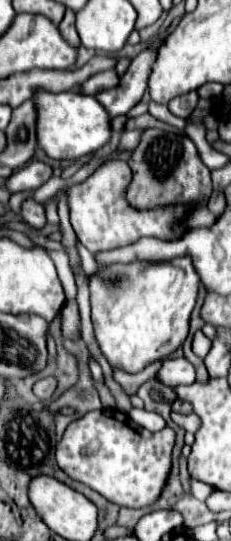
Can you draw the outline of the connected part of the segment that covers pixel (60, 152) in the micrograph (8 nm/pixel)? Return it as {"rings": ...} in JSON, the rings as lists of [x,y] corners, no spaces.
{"rings":[[[74,91],[34,93],[34,109],[38,109],[38,145],[52,159],[78,159],[90,151],[98,151],[110,141],[110,117],[92,97]]]}

